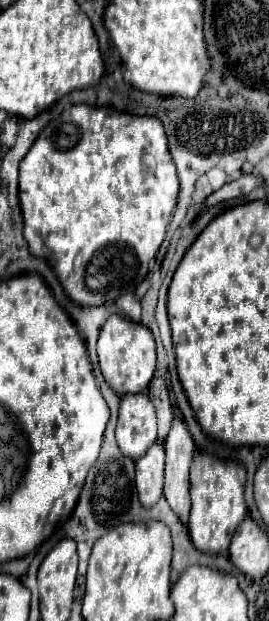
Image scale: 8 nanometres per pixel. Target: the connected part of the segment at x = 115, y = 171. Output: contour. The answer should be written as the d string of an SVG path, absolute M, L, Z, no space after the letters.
M77 104L49 122L23 158L19 198L25 220L25 240L31 254L45 258L53 266L73 302L81 306L111 304L121 294L133 292L147 276L149 262L155 258L171 222L177 192L179 180L167 136L155 116L119 116L119 112L107 106Z

